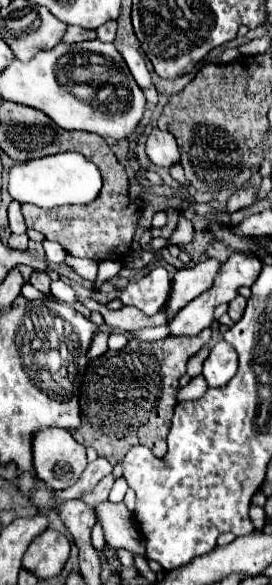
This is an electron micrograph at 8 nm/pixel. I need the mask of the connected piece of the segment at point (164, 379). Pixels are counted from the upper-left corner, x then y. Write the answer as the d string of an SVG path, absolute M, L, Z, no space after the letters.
M211 329L195 337L167 337L161 341L133 341L113 355L105 353L91 359L81 389L81 427L71 435L83 447L93 447L99 457L117 465L135 445L147 445L155 457L167 453L167 433L177 405L179 379L185 365L207 341Z

